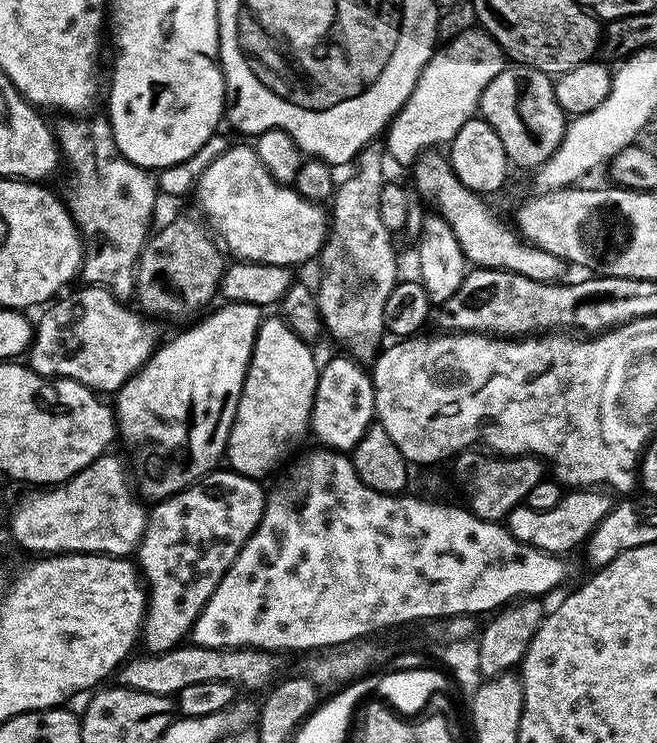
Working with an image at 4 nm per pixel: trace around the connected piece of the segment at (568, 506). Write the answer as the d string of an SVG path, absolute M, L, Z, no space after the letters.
M575 489L565 493L551 511L536 511L528 505L520 505L506 517L506 527L514 538L523 544L534 546L552 555L565 555L564 552L576 546L581 547L592 535L595 527L614 507L609 493L597 489Z

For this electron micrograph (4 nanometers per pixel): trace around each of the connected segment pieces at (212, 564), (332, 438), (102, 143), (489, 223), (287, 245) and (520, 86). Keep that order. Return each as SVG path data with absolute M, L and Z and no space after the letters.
M213 470L189 488L183 488L165 500L153 503L146 516L144 536L134 556L146 585L146 611L142 625L142 644L149 653L168 652L191 633L198 614L210 602L214 590L236 561L244 543L252 537L264 513L266 488L259 479L231 470Z
M334 358L317 375L315 406L312 408L311 431L327 447L350 452L375 419L375 392L371 375L355 359Z
M64 118L60 125L55 125L54 131L56 134L56 143L60 146L60 155L63 163L68 164L68 196L66 195L66 207L72 221L76 224L76 228L80 231L80 238L84 246L84 257L80 260L79 275L84 276L83 283L88 286L95 286L98 288L109 288L117 298L128 298L133 295L136 287L136 264L139 262L140 252L143 250L145 244L150 237L150 229L148 227L152 224L152 211L156 208L156 196L158 197L158 180L155 175L147 168L140 168L134 162L130 162L118 150L118 146L114 142L114 134L112 133L112 126L107 119L100 118L100 120L84 120L88 118Z
M429 150L423 152L420 157L416 159L412 166L412 172L414 172L414 182L416 184L415 191L419 194L422 195L423 197L429 196L430 199L434 200L434 206L433 209L444 219L447 220L448 224L451 226L451 229L453 230L453 234L455 234L456 240L459 242L459 247L462 250L463 254L467 258L467 261L471 264L474 265L475 267L482 267L482 268L494 268L494 269L502 269L506 270L507 272L513 272L514 274L522 274L526 278L534 278L538 282L546 282L547 284L559 281L561 279L560 276L564 272L564 268L566 269L566 262L562 258L558 258L554 254L550 254L546 250L542 250L541 248L535 248L534 245L527 243L523 240L520 239L519 235L511 227L508 228L506 225L502 224L499 220L499 218L486 206L485 200L479 193L472 192L470 189L465 186L464 183L460 182L460 180L457 178L456 175L454 175L452 166L451 166L451 161L444 155L444 157L440 154L441 151L438 150Z
M244 144L237 148L236 145L229 146L222 155L216 156L197 180L195 196L203 219L220 240L224 239L223 247L228 247L236 260L297 266L296 264L306 263L311 256L312 259L319 257L320 250L324 247L330 227L329 213L321 205L311 204L309 200L299 196L295 187L279 184L266 170L266 166L262 166L255 147L248 145L247 148Z
M505 66L483 90L478 116L498 134L498 142L502 142L502 150L506 150L506 158L513 169L541 168L564 138L566 117L554 98L553 77L542 70Z

